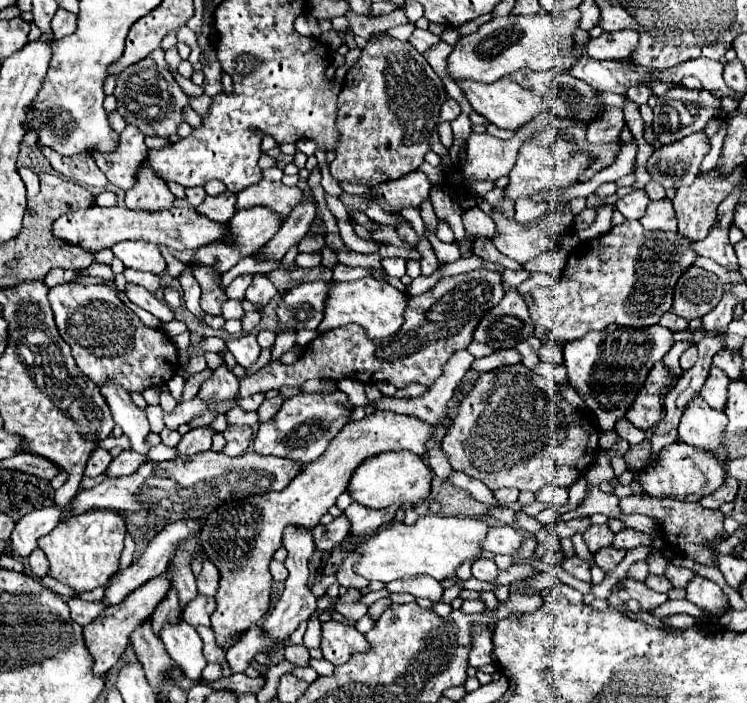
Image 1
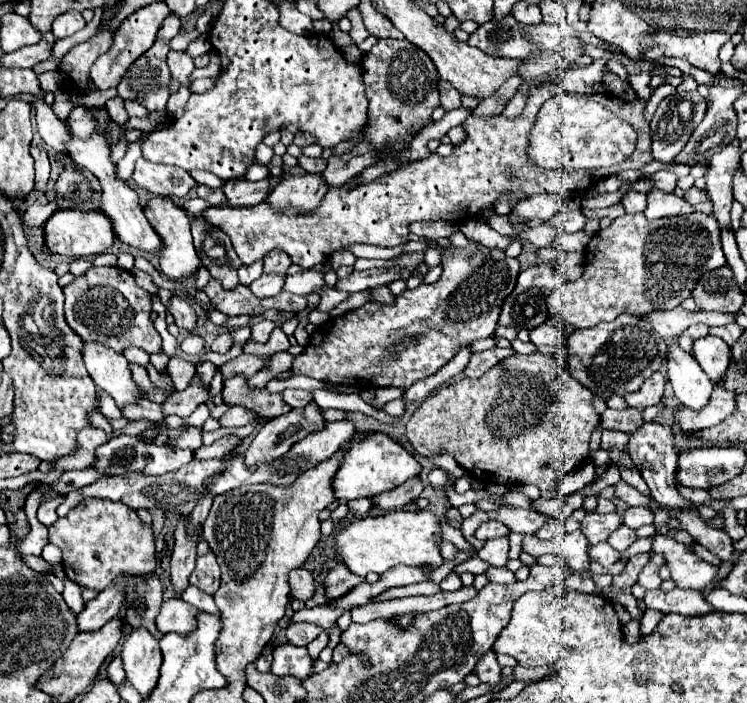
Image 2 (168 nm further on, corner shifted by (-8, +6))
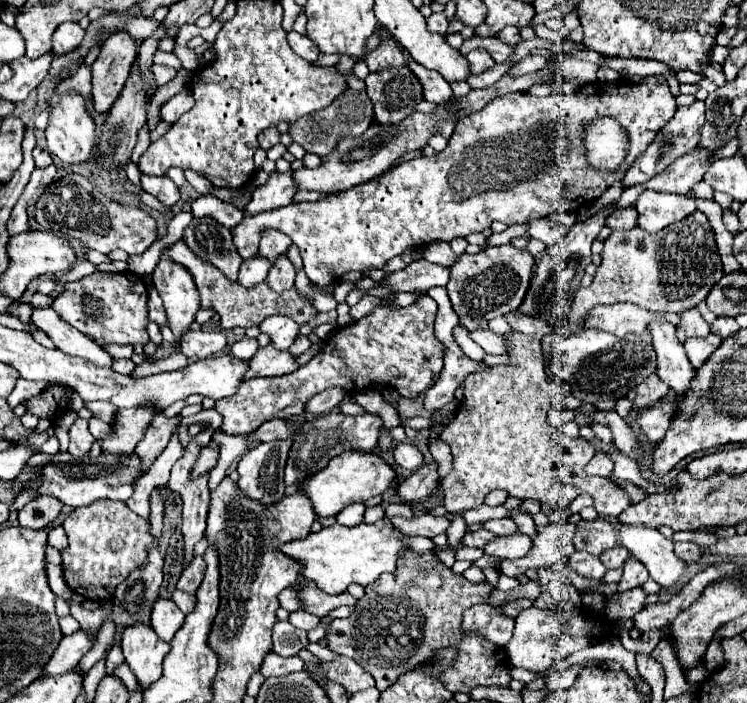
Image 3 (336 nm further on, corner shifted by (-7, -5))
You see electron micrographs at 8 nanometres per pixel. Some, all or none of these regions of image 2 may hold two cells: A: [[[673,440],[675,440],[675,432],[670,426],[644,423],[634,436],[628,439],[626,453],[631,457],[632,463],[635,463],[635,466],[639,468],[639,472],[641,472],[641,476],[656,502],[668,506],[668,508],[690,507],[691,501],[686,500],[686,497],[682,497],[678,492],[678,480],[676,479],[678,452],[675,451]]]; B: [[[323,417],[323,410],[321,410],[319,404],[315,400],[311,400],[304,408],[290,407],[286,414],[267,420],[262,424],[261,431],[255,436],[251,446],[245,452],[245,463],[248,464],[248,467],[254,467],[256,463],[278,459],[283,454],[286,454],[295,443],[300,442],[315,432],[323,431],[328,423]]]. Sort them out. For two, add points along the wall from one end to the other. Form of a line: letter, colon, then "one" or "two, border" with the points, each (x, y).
A: one
B: one

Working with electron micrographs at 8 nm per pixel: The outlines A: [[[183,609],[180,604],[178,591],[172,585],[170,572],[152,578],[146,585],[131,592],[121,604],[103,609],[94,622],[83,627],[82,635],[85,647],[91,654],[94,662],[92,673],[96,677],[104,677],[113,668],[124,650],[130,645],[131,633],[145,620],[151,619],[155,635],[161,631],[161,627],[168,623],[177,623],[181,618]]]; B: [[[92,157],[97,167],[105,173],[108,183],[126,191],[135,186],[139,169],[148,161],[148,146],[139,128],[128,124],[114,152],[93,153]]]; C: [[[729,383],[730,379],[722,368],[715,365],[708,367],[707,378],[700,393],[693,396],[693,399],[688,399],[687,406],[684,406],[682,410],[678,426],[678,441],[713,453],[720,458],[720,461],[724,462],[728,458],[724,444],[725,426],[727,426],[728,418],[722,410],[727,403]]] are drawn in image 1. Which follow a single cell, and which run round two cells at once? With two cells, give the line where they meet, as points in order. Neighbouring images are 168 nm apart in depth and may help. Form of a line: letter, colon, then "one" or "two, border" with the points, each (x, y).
A: two, border (172, 585), (154, 607), (150, 618)
B: one
C: two, border (700, 392), (708, 405), (721, 411)

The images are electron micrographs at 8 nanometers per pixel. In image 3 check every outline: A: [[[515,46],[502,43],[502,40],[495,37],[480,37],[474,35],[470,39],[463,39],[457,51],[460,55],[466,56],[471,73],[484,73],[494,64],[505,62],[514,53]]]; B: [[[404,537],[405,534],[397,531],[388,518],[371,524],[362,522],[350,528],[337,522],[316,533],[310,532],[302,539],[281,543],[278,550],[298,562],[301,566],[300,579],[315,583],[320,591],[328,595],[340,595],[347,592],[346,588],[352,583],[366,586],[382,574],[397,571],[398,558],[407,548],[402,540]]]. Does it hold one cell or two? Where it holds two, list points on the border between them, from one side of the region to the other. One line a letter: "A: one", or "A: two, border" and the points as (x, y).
A: two, border (464, 55), (474, 48), (483, 48), (495, 62)
B: one

